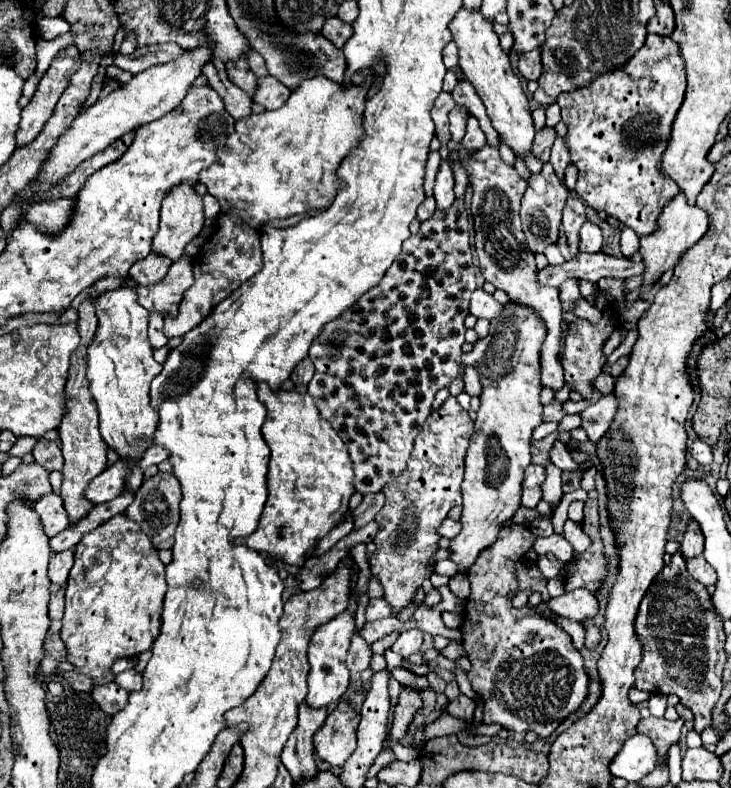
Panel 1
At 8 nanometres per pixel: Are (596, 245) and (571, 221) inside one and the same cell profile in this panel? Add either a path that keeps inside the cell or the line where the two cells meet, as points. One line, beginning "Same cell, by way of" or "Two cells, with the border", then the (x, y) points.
Two cells, with the border (581, 253), (579, 247), (579, 231), (580, 228), (584, 225), (584, 222), (587, 221)

